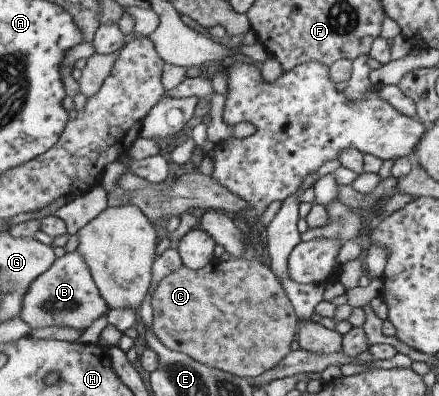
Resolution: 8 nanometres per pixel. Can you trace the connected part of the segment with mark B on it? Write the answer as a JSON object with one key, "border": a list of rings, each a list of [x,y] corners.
{"border":[[[75,250],[59,255],[55,265],[32,283],[25,294],[20,318],[33,329],[53,326],[86,329],[99,316],[108,316],[110,310],[111,307],[109,308],[109,304],[101,295],[85,258]]]}

